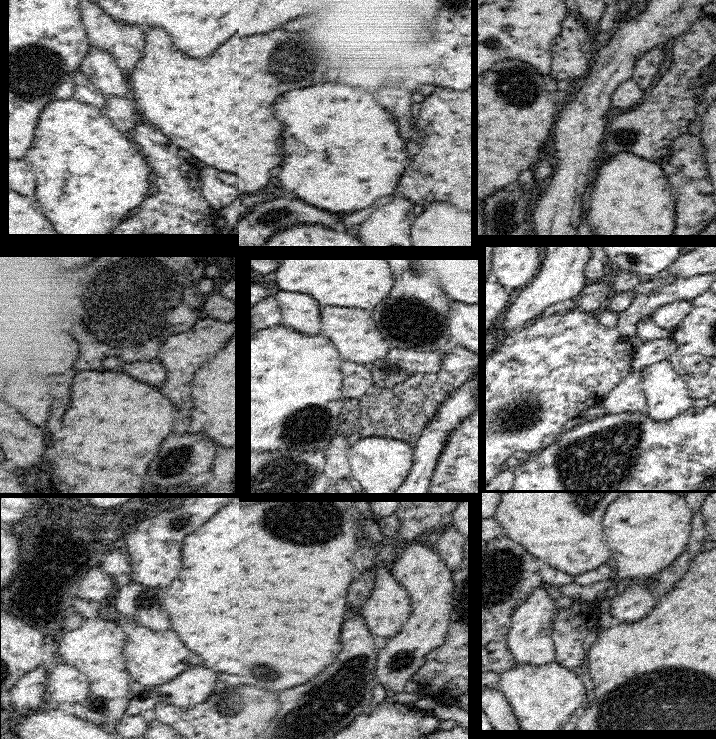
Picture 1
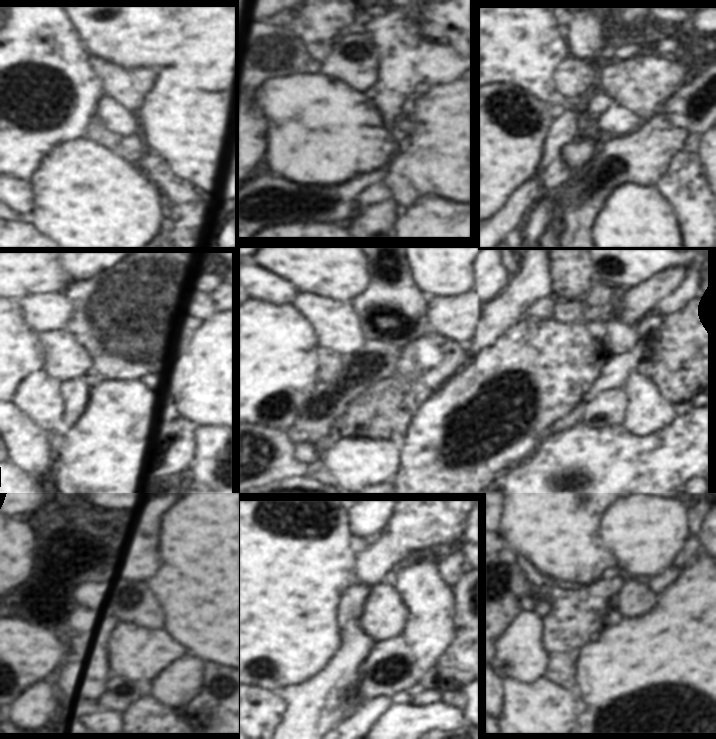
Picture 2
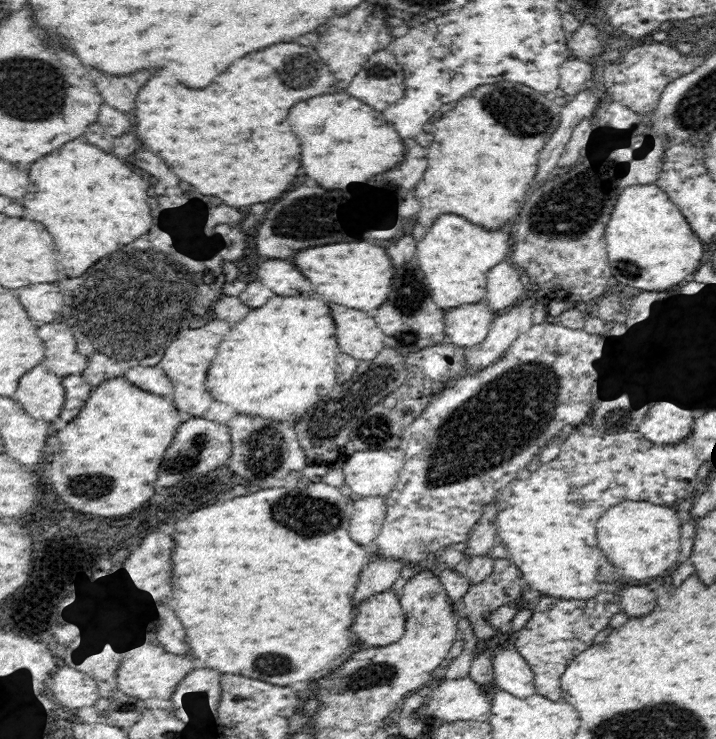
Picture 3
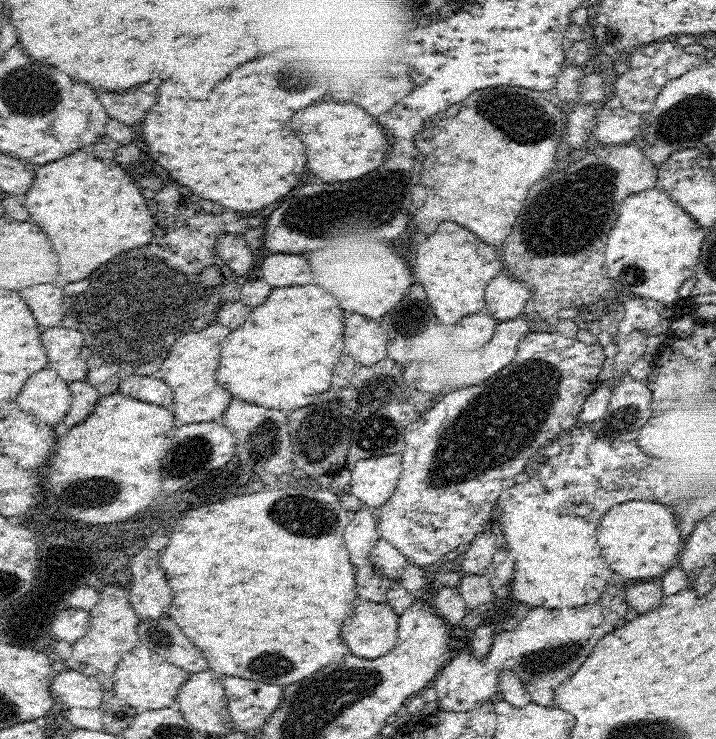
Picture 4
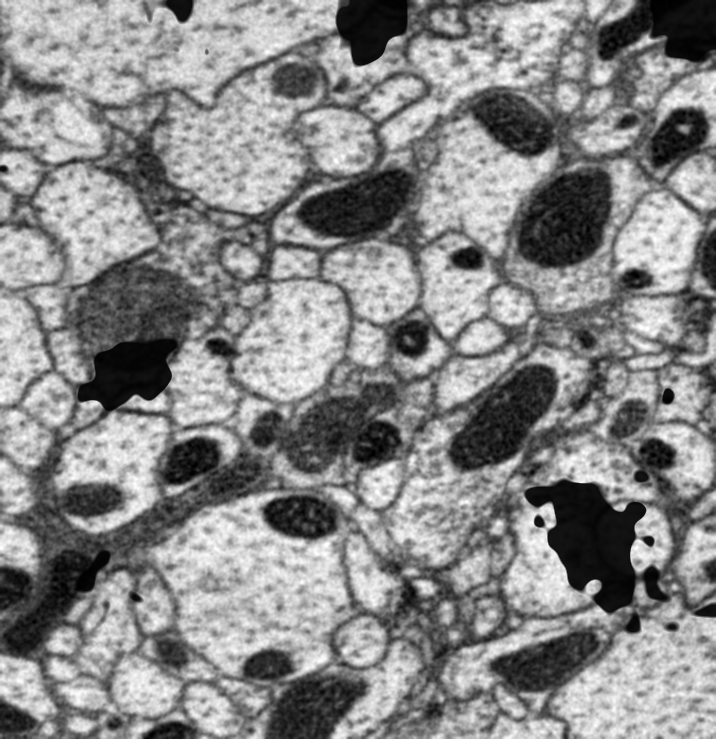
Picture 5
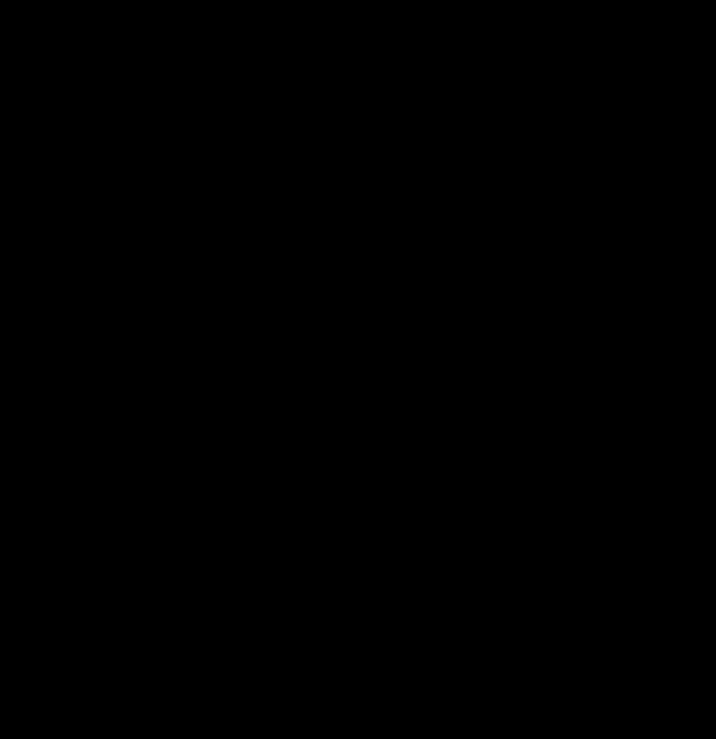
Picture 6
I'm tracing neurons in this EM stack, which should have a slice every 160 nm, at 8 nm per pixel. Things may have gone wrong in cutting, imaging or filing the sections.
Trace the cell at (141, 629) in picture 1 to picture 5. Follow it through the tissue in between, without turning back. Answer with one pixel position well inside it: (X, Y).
(139, 687)

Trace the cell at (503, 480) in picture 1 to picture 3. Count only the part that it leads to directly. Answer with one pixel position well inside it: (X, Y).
(484, 536)

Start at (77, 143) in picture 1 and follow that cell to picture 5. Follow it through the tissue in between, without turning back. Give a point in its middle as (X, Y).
(98, 220)

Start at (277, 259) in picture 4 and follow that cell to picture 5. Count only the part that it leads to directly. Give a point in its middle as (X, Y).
(285, 262)

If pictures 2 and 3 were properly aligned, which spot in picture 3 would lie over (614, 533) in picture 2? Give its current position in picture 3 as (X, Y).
(611, 540)

